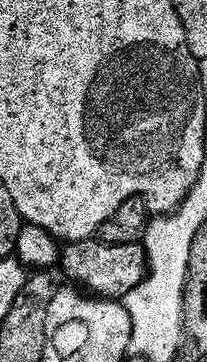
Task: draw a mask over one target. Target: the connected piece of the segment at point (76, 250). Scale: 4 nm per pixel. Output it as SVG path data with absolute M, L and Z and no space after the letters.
M99 238L74 240L64 245L59 264L61 268L65 267L74 285L88 290L94 297L107 300L120 301L149 275L149 255L145 253L144 243L115 246Z

